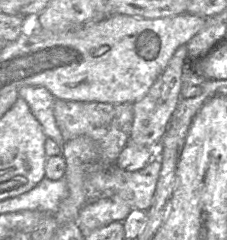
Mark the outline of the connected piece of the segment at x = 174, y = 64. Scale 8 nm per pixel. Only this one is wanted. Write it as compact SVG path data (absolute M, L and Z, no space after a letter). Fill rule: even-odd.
M187 44L181 45L169 60L166 68L159 75L148 93L133 104L133 124L129 142L147 148L155 148L162 141L175 111L182 87L182 75L188 65Z

